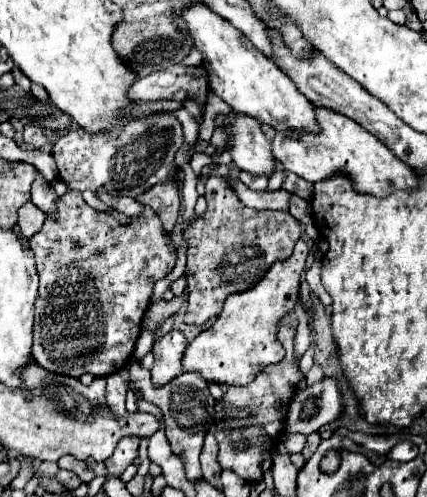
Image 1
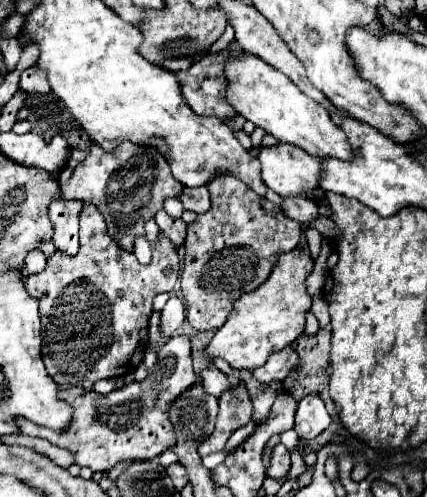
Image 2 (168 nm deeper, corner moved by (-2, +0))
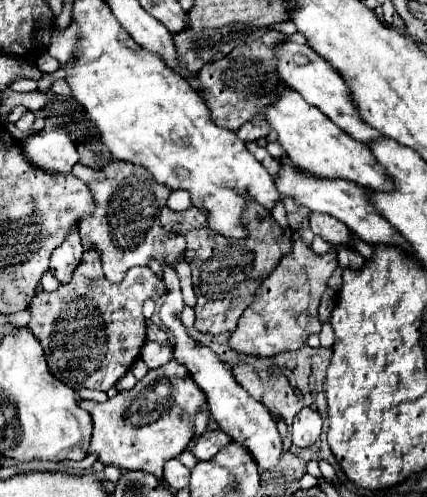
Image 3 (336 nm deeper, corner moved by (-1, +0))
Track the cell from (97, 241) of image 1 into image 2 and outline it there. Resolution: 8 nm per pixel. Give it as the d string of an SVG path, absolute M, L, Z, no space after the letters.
M82 203L78 255L54 251L42 273L26 277L28 293L40 299L42 359L48 375L60 387L68 387L86 379L98 381L132 373L148 349L152 301L158 293L174 289L178 271L178 251L162 231L152 247L150 265L142 265L132 251L120 249L108 235L104 215L92 203Z

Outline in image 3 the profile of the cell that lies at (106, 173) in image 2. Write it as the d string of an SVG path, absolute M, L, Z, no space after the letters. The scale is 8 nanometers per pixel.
M117 161L101 171L85 165L75 165L71 171L93 193L97 209L79 225L79 235L85 249L95 249L101 255L105 277L111 283L121 283L127 271L135 265L149 265L151 259L175 267L185 255L185 239L171 237L159 221L159 211L165 207L171 191L155 183L143 167L129 167L127 161Z

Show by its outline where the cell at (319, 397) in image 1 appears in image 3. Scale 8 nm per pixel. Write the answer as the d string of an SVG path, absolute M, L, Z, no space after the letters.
M305 407L301 409L291 425L291 437L293 437L293 445L297 447L311 447L319 435L321 435L321 427L323 427L323 419L319 415L319 411Z

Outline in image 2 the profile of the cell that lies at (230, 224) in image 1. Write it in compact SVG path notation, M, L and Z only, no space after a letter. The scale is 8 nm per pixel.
M222 173L214 177L210 183L210 211L196 217L194 223L188 225L188 235L184 243L184 269L180 275L182 295L188 307L188 323L194 329L220 329L232 311L232 303L254 289L258 289L270 275L274 263L282 253L292 251L302 237L302 225L284 217L282 209L270 203L266 197L258 197L250 187L240 183L240 179L230 173Z

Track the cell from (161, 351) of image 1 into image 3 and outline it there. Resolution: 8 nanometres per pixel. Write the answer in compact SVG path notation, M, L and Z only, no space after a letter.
M177 361L149 371L131 391L121 391L105 403L81 401L93 417L93 439L89 453L95 453L101 463L129 471L145 471L163 481L163 465L179 457L193 439L191 419L205 405L203 391Z

